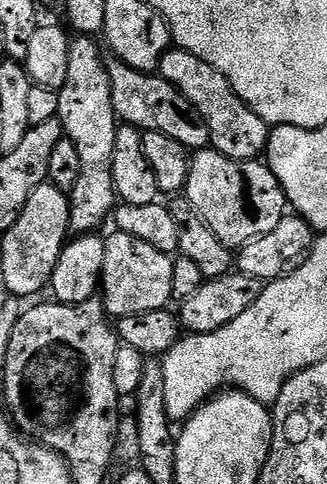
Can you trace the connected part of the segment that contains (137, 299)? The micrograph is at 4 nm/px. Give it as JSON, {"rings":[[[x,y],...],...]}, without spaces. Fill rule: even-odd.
{"rings":[[[113,231],[105,245],[105,258],[99,261],[99,293],[106,314],[116,319],[139,315],[139,311],[166,308],[174,300],[171,291],[173,262],[174,258],[170,254],[151,247],[151,243],[143,243],[143,239],[135,239],[130,233]]]}

